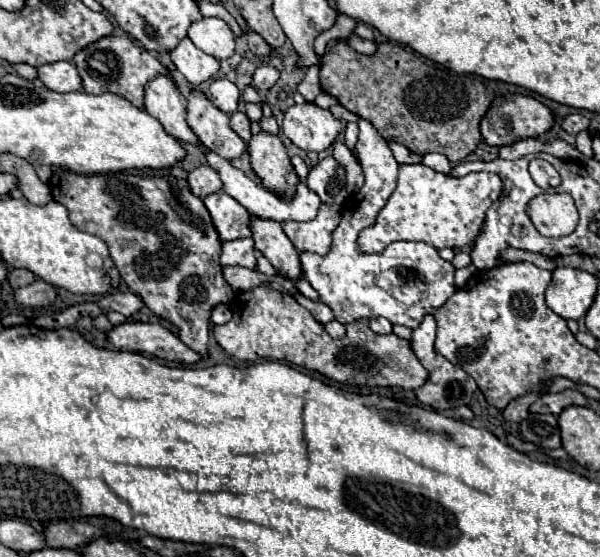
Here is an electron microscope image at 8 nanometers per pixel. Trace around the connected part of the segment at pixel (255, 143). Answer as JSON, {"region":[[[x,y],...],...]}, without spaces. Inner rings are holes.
{"region":[[[259,132],[251,136],[249,154],[251,166],[265,188],[281,198],[293,198],[293,192],[299,184],[299,176],[291,166],[283,142],[273,134]]]}

